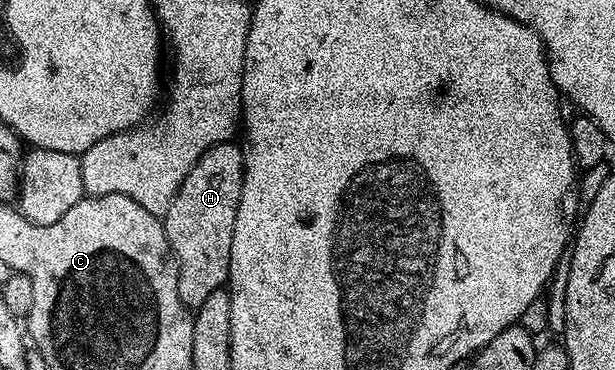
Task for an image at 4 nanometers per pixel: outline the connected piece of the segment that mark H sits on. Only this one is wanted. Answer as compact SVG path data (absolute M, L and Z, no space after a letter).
M217 143L207 149L187 173L163 216L165 236L177 262L179 297L190 309L201 307L211 293L222 290L229 281L231 237L245 176L245 152L235 144Z

